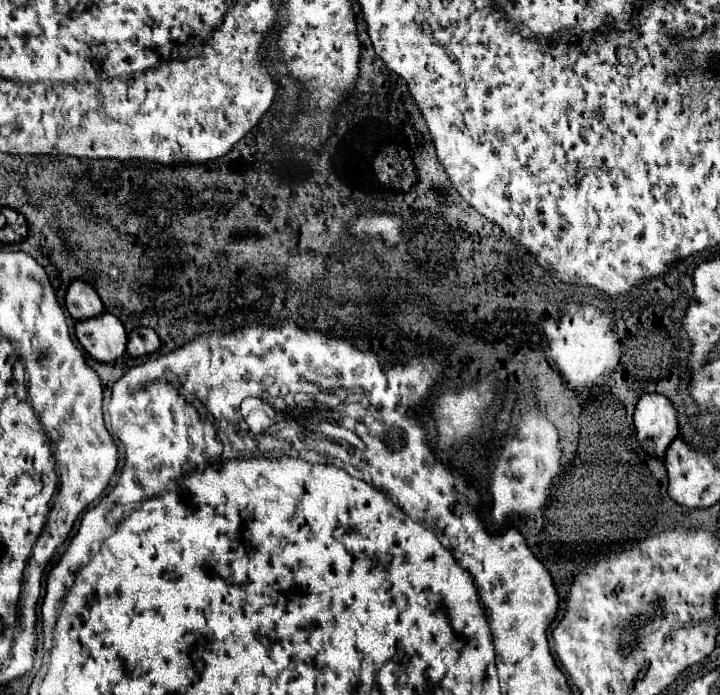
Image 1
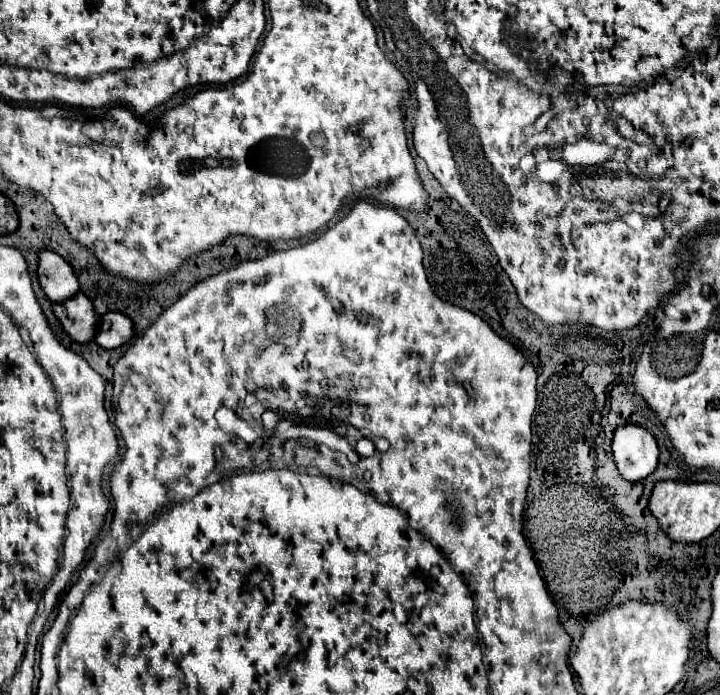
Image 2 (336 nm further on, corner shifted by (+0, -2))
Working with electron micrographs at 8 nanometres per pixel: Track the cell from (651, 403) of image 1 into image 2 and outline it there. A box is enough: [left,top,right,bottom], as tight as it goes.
[612,423,660,481]

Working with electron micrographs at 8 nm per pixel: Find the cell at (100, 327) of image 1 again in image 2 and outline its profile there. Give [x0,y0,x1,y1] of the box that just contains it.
[54,293,98,343]

